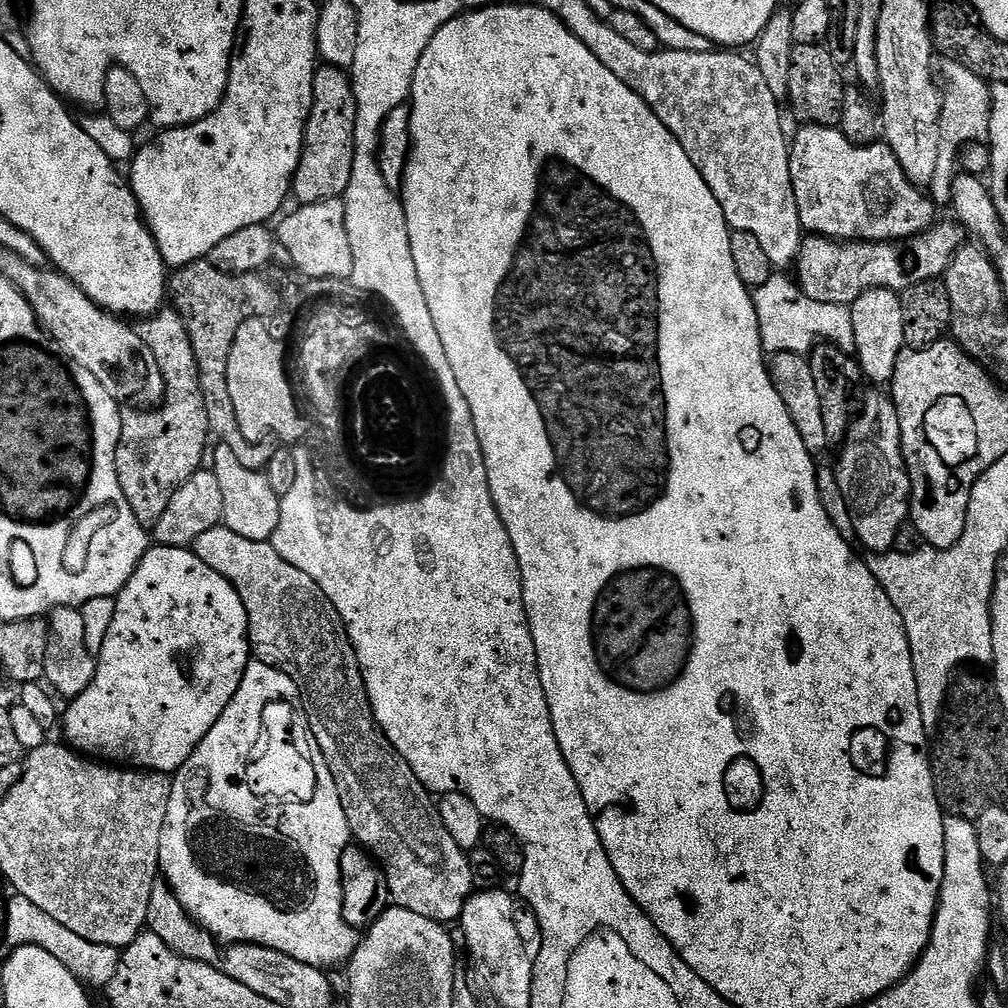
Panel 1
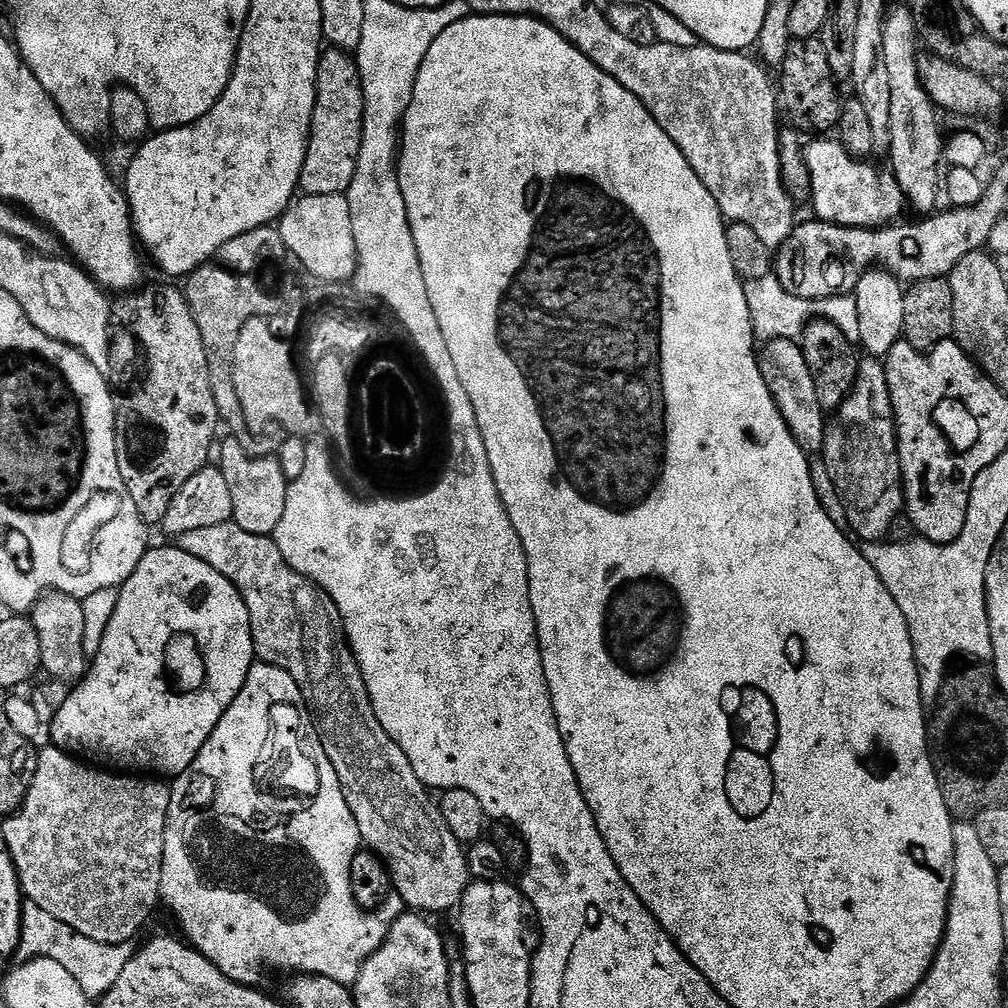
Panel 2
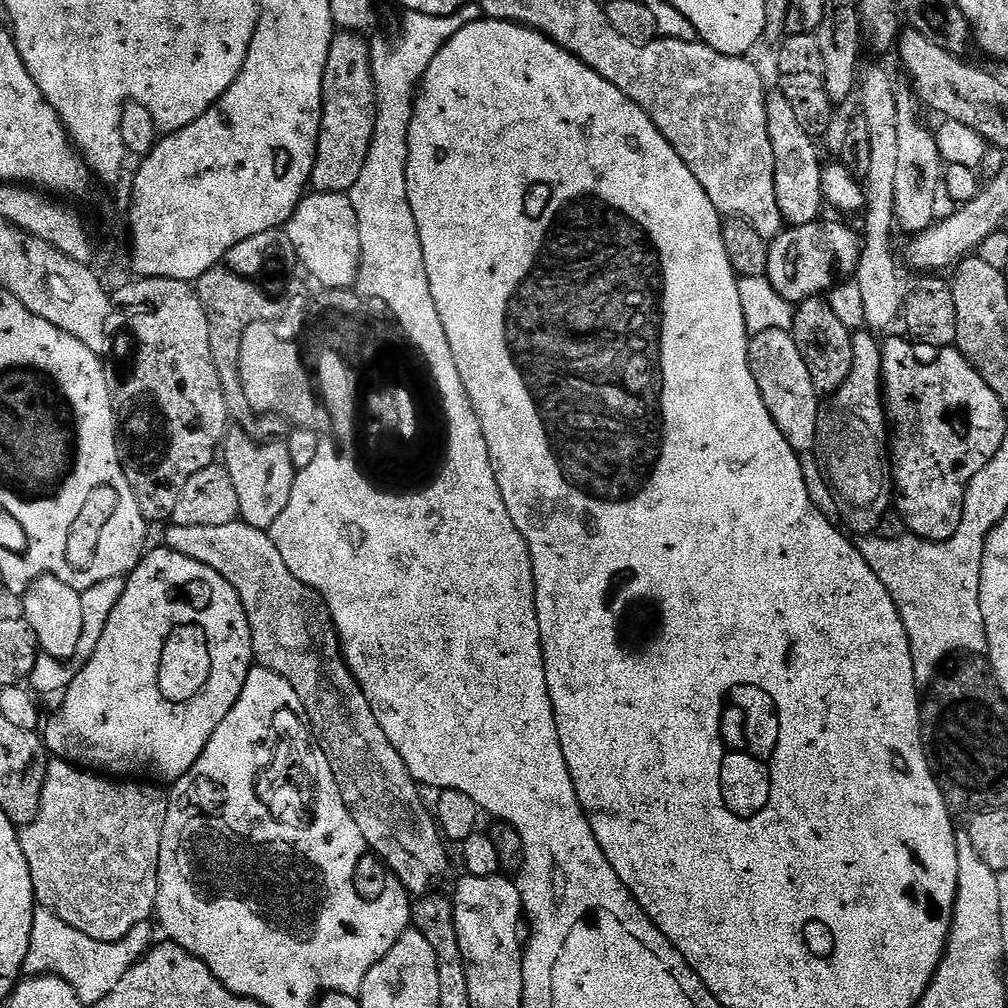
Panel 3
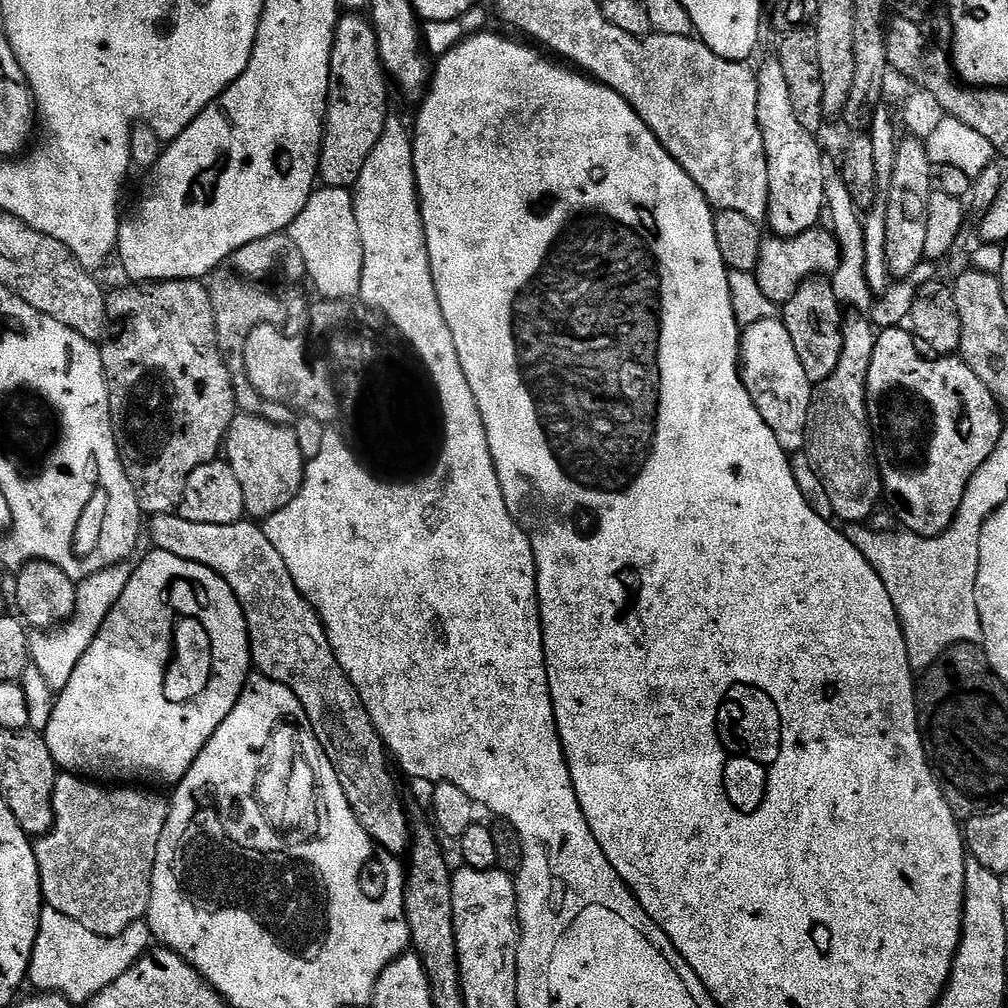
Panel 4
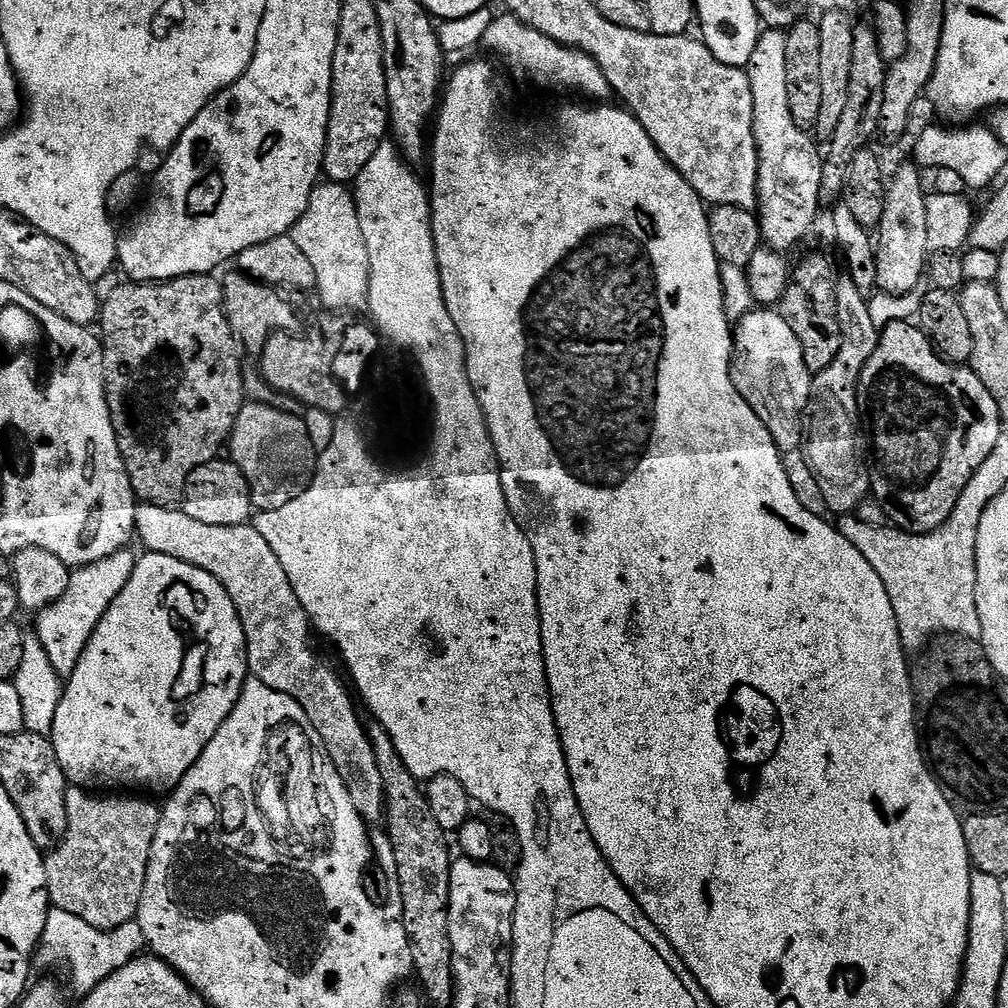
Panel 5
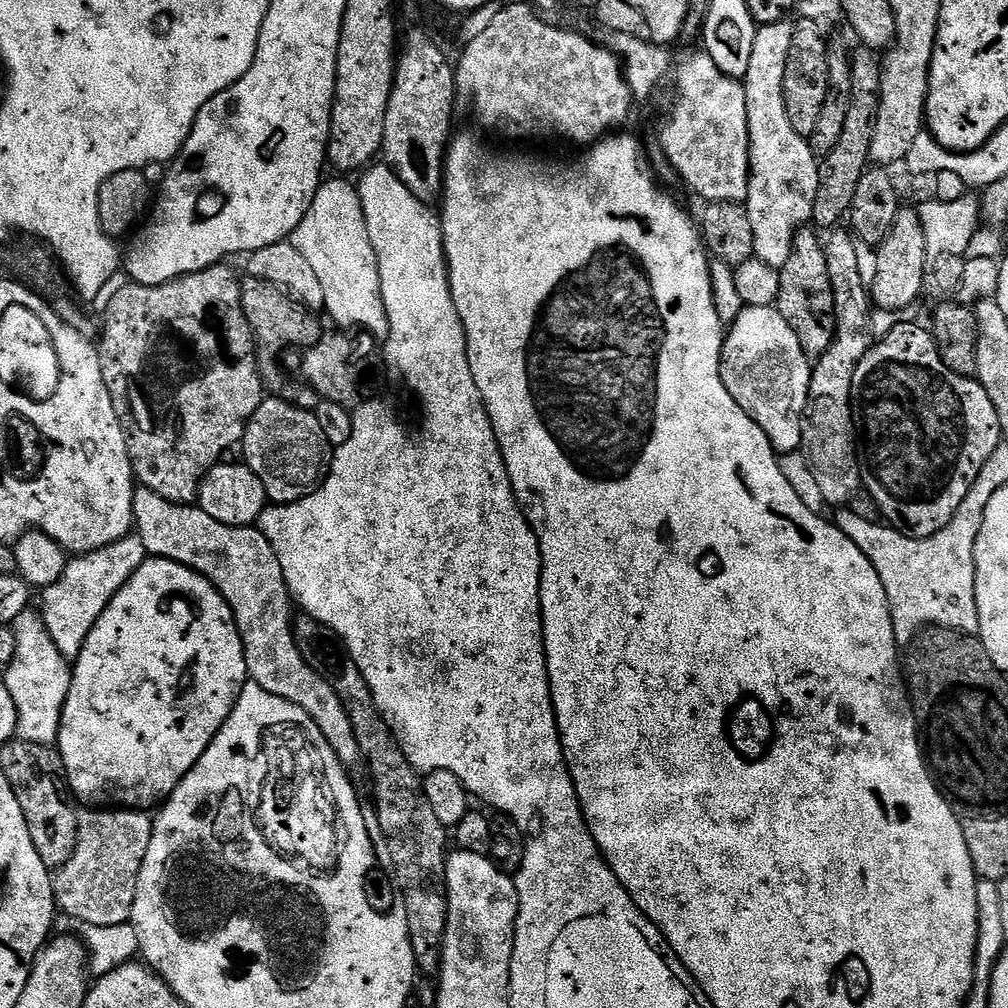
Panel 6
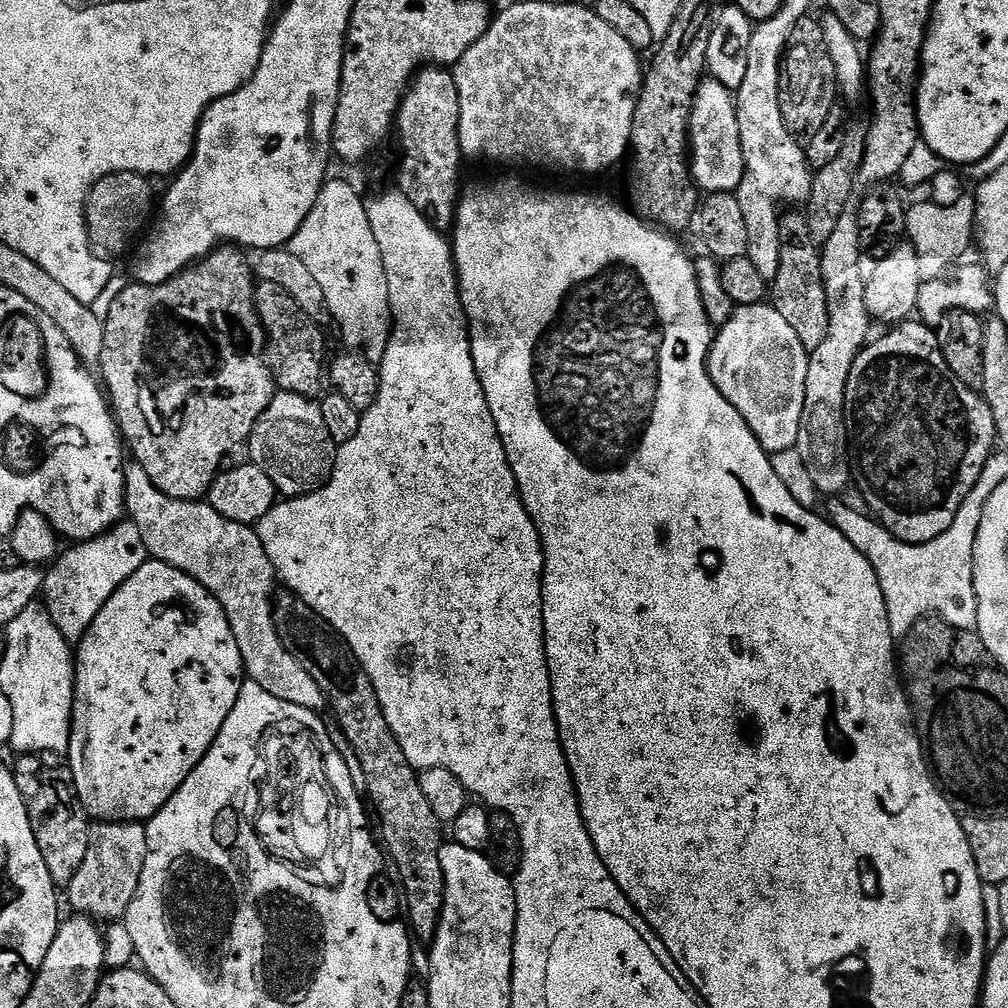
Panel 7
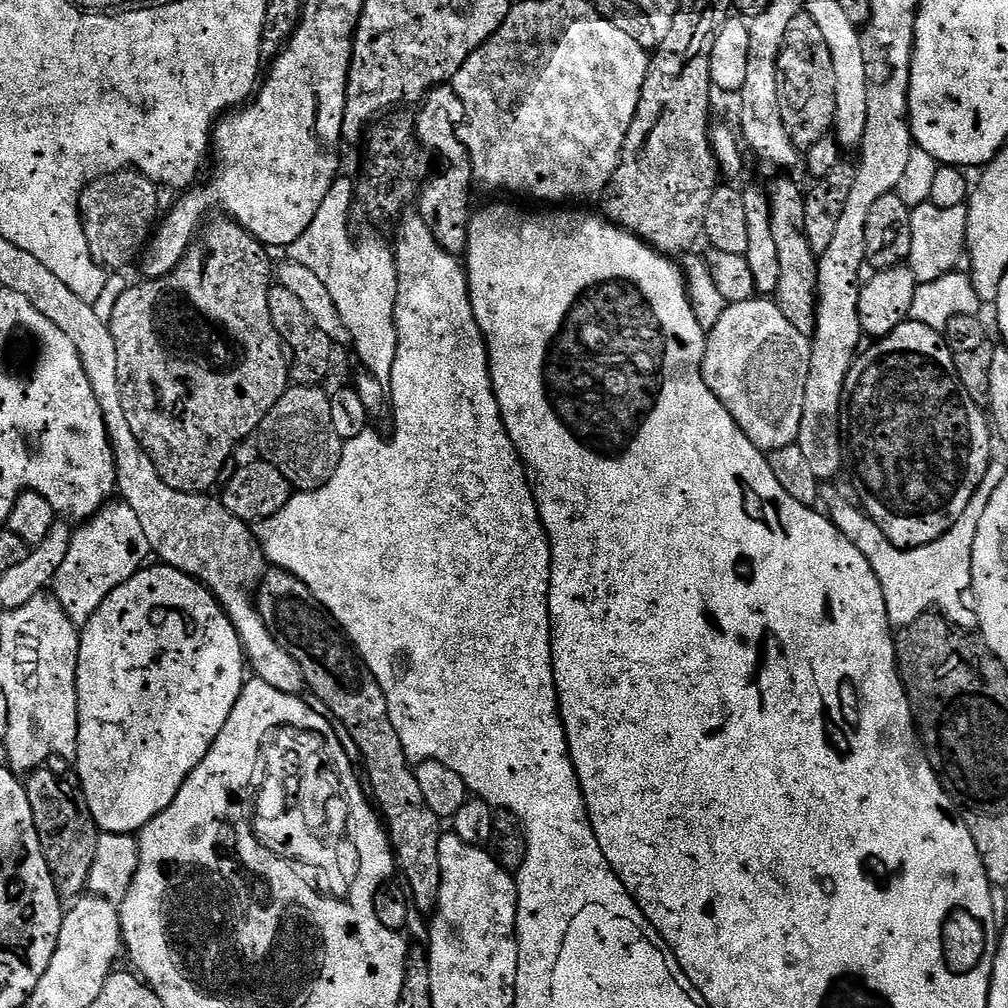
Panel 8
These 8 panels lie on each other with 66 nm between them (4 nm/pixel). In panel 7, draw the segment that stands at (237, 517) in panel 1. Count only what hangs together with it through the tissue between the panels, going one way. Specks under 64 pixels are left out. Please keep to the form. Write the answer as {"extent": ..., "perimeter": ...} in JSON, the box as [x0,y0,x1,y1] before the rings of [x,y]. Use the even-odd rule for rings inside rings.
{"extent":[247,391,338,497],"perimeter":[[[277,391],[262,418],[248,435],[247,459],[257,464],[274,482],[281,497],[305,496],[323,488],[336,465],[338,445],[332,440],[320,404],[302,394]]]}

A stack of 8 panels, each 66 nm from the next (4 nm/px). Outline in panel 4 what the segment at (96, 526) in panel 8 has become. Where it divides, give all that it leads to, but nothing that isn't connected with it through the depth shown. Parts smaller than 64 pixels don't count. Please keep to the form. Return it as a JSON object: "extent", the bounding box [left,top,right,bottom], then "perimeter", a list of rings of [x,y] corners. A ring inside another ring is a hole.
{"extent":[48,562,133,681],"perimeter":[[[128,562],[115,564],[98,570],[77,583],[74,614],[59,631],[52,634],[57,636],[52,636],[48,640],[48,664],[60,675],[61,681],[68,680],[70,674],[74,674],[74,666],[78,666],[82,654],[90,650],[90,642],[94,642],[98,630],[102,630],[102,622],[106,622],[106,614],[110,614],[110,610],[114,610],[114,602],[122,598],[122,590],[126,590],[126,582],[130,582],[132,577],[132,569],[133,565]]]}

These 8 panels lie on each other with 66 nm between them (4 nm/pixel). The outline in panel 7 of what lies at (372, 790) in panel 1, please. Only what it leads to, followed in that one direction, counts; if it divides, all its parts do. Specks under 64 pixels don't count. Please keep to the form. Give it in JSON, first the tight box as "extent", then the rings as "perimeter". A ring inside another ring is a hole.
{"extent":[124,462,326,713],"perimeter":[[[135,462],[129,463],[124,469],[124,506],[127,519],[138,526],[138,534],[142,534],[142,542],[146,542],[149,557],[166,562],[194,578],[224,607],[230,630],[234,630],[234,638],[242,654],[247,679],[258,682],[262,690],[270,690],[270,694],[274,694],[274,698],[282,698],[282,702],[294,702],[294,706],[323,713],[326,708],[324,691],[318,682],[314,682],[314,678],[310,678],[310,674],[306,674],[306,666],[302,666],[298,658],[294,658],[294,654],[282,646],[282,638],[278,638],[278,630],[272,621],[278,577],[255,527],[222,518],[222,514],[218,514],[218,510],[211,508],[204,500],[179,500],[162,494],[162,490],[150,482],[146,470],[142,470],[142,466]]]}

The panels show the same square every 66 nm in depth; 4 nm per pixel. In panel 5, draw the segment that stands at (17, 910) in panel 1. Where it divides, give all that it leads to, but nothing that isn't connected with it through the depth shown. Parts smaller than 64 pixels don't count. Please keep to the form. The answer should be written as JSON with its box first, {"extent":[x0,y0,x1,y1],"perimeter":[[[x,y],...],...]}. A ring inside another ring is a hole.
{"extent":[34,907,145,998],"perimeter":[[[49,907],[46,930],[42,930],[34,964],[37,969],[49,968],[50,971],[57,972],[52,974],[61,981],[68,980],[67,987],[72,987],[77,992],[77,997],[83,998],[102,982],[106,982],[106,978],[110,978],[114,970],[122,970],[126,962],[135,960],[145,948],[144,935],[139,924],[135,922],[117,928],[95,928],[90,926],[90,922],[82,922],[78,914]]]}

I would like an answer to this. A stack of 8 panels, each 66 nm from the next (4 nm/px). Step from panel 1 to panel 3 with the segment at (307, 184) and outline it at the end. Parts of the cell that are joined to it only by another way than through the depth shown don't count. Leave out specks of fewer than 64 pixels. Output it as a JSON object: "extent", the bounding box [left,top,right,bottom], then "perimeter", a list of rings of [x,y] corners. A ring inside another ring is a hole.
{"extent":[311,31,376,193],"perimeter":[[[337,31],[330,42],[330,54],[324,67],[322,82],[322,118],[320,141],[316,147],[316,161],[311,187],[317,192],[351,193],[366,154],[370,154],[376,133],[376,87],[372,77],[372,50],[369,41],[355,32]]]}

